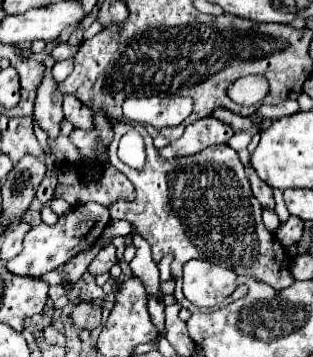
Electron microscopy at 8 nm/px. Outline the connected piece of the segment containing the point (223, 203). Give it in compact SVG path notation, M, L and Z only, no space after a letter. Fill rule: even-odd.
M114 122L114 140L108 148L110 164L118 168L136 188L136 200L118 200L110 206L114 220L128 220L152 246L152 258L158 262L166 252L174 252L172 278L176 282L174 298L190 312L204 312L184 298L182 291L182 267L186 260L210 260L234 268L234 272L252 276L274 288L286 288L294 282L290 274L290 258L280 242L262 224L262 206L252 196L250 182L244 174L244 166L238 160L236 150L222 144L222 148L208 148L194 156L182 156L166 160L158 156L152 146L152 138L144 126ZM128 130L138 130L146 144L146 164L142 170L134 170L120 162L117 156L118 140Z

